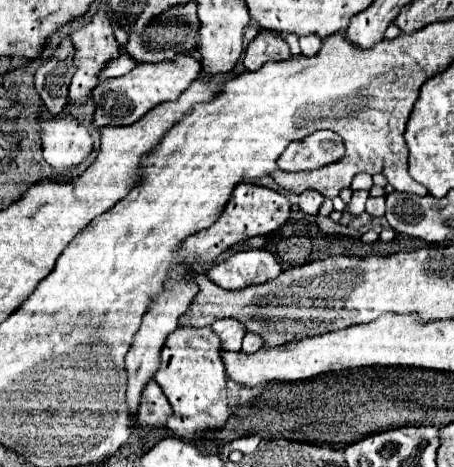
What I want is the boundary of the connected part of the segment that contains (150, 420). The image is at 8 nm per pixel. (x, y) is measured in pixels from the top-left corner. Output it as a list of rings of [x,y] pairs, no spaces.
[[[150,380],[142,392],[140,408],[136,414],[136,420],[140,426],[164,426],[166,420],[172,416],[172,406],[164,398],[164,392],[160,386]]]

